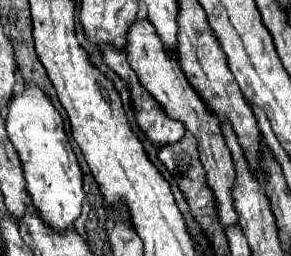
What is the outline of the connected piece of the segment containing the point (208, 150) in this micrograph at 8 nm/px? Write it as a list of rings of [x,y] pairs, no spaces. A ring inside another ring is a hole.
[[[138,19],[130,27],[126,53],[128,53],[128,63],[136,71],[142,87],[148,89],[148,93],[158,101],[158,105],[164,109],[164,113],[170,119],[180,121],[186,127],[186,131],[196,137],[200,161],[206,171],[206,185],[212,189],[212,193],[216,197],[216,211],[218,211],[218,219],[220,219],[222,227],[226,229],[230,225],[238,225],[238,213],[234,211],[234,199],[232,199],[236,169],[232,163],[232,155],[226,147],[224,135],[220,131],[218,119],[214,119],[214,115],[206,109],[200,95],[192,89],[192,85],[184,77],[184,73],[180,69],[180,61],[176,57],[172,57],[170,53],[166,53],[162,41],[158,39],[154,25],[148,19]]]

